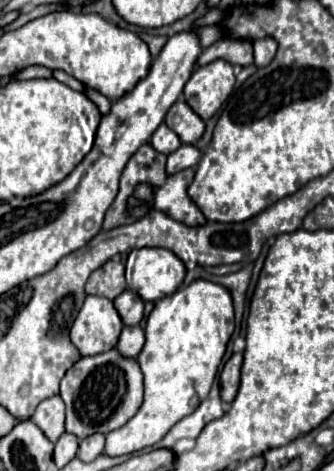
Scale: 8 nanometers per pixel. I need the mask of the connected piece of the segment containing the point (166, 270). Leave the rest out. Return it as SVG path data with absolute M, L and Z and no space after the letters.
M144 247L132 250L125 263L127 287L140 298L156 302L174 294L186 276L186 268L170 250Z

